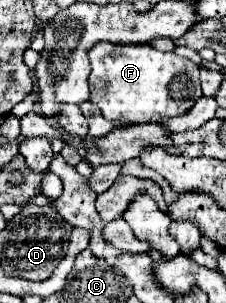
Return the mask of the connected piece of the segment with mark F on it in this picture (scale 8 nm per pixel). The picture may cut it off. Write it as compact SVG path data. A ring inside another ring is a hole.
M99 43L89 53L91 75L91 101L101 109L103 117L115 121L117 125L135 125L135 123L153 123L163 117L175 117L191 109L197 97L201 97L199 85L199 67L175 53L163 53L153 49L151 45L113 45L113 43Z

